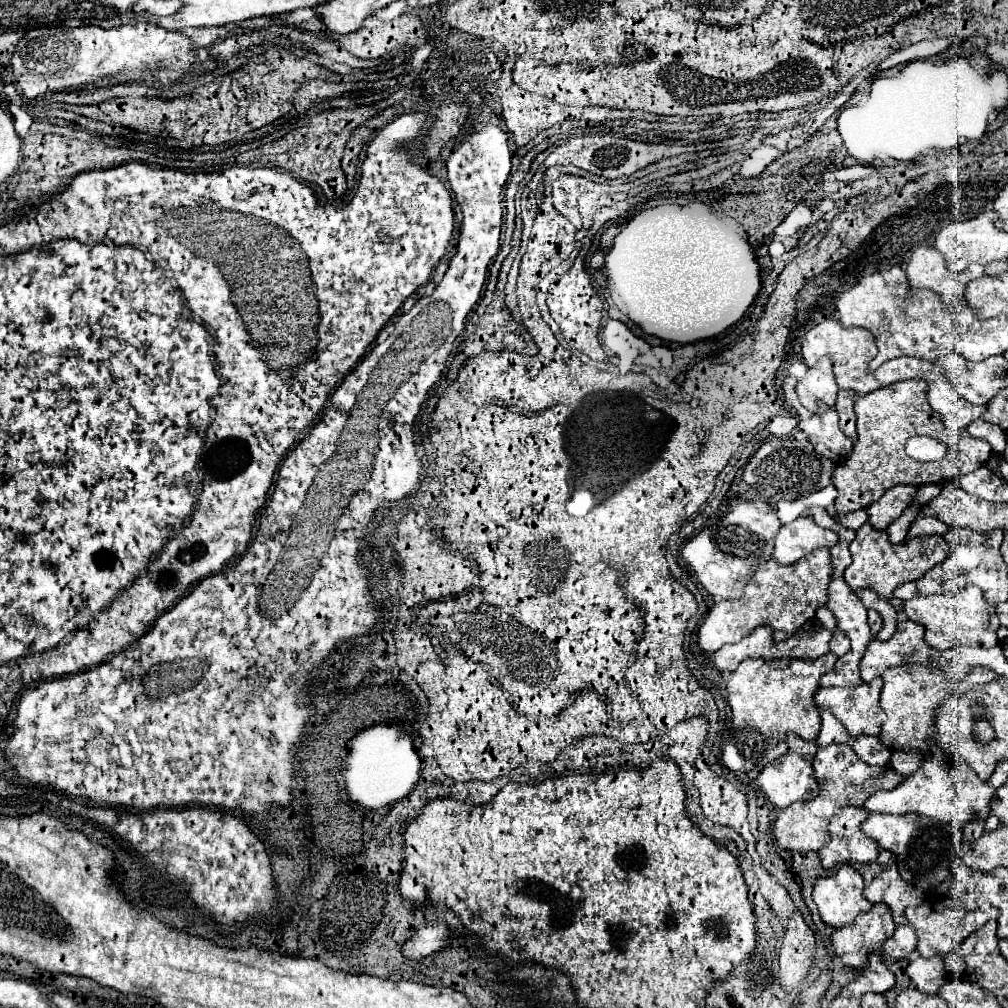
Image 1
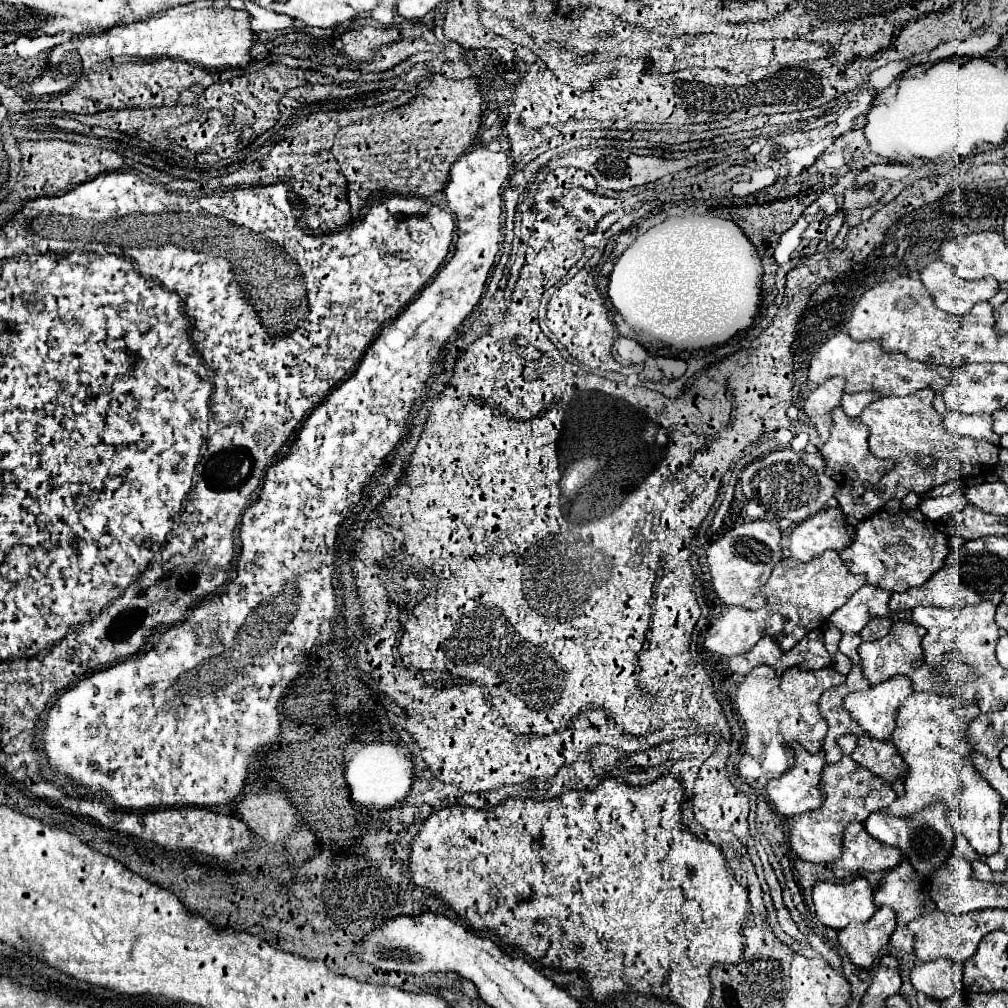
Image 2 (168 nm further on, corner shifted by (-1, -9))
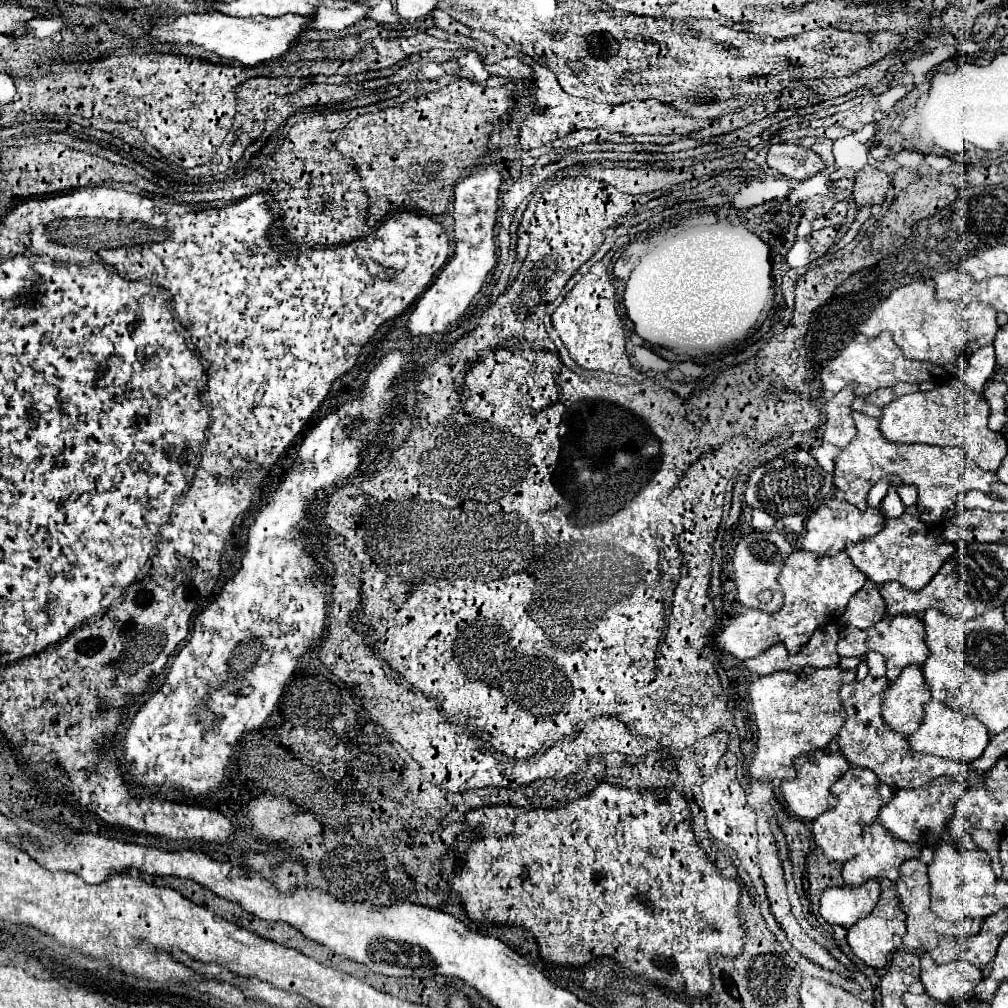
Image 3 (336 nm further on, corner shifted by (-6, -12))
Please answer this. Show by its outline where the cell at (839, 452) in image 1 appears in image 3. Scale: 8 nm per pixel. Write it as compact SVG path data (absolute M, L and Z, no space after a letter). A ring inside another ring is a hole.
M852 413L856 421L856 437L848 447L840 451L834 459L834 485L842 491L842 499L864 511L868 507L868 491L886 475L898 475L904 483L912 483L918 489L918 513L926 523L942 523L954 517L956 505L962 495L970 489L980 489L986 495L992 495L990 483L998 481L996 473L982 471L974 461L968 461L962 449L958 447L932 447L932 445L896 445L884 441L878 429L878 419Z

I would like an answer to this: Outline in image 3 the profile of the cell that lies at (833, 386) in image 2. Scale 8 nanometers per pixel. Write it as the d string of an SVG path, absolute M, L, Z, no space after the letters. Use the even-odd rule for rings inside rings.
M846 385L840 393L836 393L830 401L824 403L824 435L822 439L836 445L836 447L846 447L852 437L856 435L856 427L852 421L852 409L850 403L854 399L854 385Z

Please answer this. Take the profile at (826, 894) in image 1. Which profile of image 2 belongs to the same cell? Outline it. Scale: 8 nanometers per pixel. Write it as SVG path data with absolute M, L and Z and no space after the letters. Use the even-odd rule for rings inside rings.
M855 878L849 884L817 882L813 888L817 918L835 930L851 922L867 922L877 906L873 904L873 886L867 878Z

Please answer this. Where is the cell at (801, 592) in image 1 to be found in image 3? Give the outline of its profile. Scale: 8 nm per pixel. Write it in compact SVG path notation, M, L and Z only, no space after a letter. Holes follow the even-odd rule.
M794 551L782 567L782 573L778 575L778 583L784 591L784 607L774 613L762 613L760 609L748 609L746 613L738 615L720 635L718 635L718 647L722 651L732 653L736 659L744 661L748 657L756 657L764 649L782 643L786 645L788 653L798 653L800 647L812 637L812 633L818 627L824 627L828 623L838 621L844 615L844 607L852 599L854 593L858 593L868 577L864 577L852 561L846 557L846 553L838 553L834 557L820 557L808 551Z

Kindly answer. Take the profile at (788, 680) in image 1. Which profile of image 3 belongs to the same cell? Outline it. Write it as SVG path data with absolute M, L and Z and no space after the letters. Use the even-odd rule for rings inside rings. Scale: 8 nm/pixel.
M806 666L801 675L776 671L752 681L748 695L758 725L758 749L752 757L752 763L748 765L748 775L752 779L758 779L758 763L764 763L764 767L778 767L776 771L770 771L772 775L788 771L780 767L790 767L790 771L794 771L794 757L824 749L824 745L828 745L836 737L846 719L838 691L842 685L852 683L854 677L856 671L846 671L840 667L814 669Z

